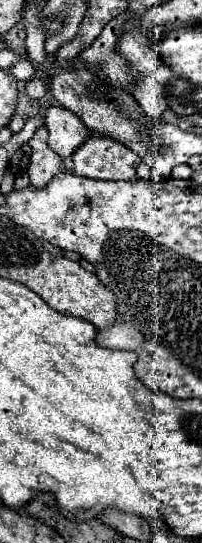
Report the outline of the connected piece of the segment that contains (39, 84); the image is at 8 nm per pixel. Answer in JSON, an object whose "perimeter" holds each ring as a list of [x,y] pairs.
{"perimeter":[[[35,78],[35,80],[29,80],[29,82],[27,82],[25,92],[27,92],[27,96],[29,96],[31,100],[37,102],[37,100],[41,100],[41,98],[45,96],[47,88],[45,88],[45,82],[43,82],[41,78]]]}

